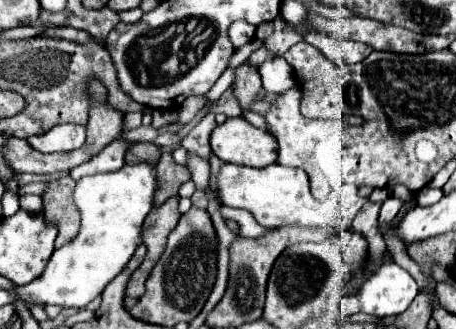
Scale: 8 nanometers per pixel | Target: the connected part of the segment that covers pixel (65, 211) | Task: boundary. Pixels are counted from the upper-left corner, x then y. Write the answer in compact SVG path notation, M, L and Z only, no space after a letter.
M67 175L63 179L53 179L47 185L47 191L43 193L43 207L45 207L45 219L55 223L59 227L59 235L55 241L55 247L65 245L75 233L79 231L81 217L79 211L71 199L75 181Z

